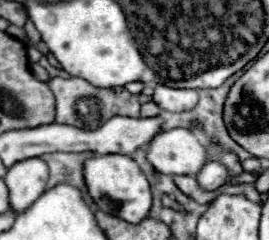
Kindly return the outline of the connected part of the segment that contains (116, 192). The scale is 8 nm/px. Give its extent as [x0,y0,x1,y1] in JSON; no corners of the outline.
[84,154,152,224]

